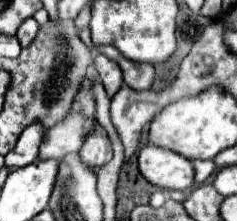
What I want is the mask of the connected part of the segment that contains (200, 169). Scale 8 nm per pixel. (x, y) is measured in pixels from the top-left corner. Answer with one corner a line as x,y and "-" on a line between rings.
194,161
194,181
196,185
206,183
216,173
216,167
212,161

